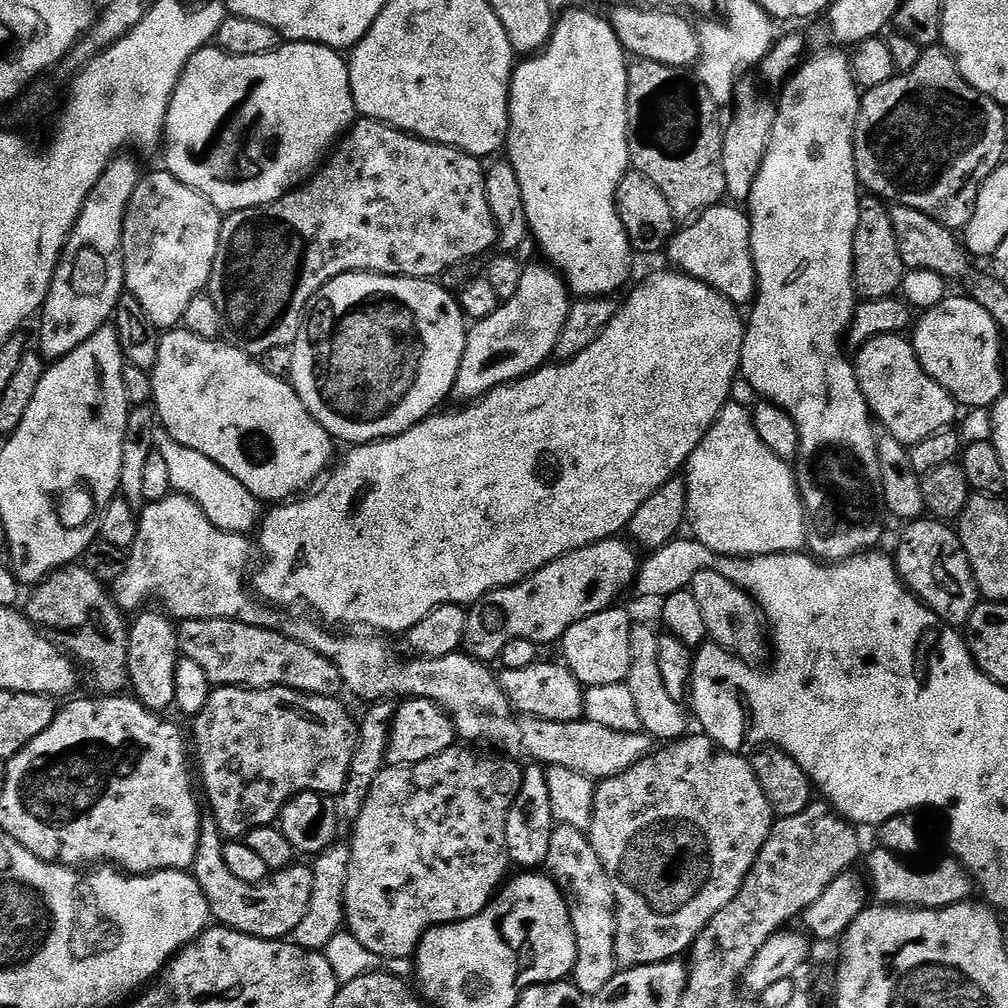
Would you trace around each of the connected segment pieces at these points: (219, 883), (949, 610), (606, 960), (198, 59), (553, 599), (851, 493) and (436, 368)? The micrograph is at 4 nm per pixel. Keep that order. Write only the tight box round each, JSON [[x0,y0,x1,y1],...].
[[191,818,314,940],[894,518,982,626],[546,824,618,997],[162,42,354,213],[463,538,642,662],[740,46,886,562],[290,272,468,445]]

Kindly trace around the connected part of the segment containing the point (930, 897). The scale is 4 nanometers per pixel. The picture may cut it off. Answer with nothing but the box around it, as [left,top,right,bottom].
[866,847,974,908]

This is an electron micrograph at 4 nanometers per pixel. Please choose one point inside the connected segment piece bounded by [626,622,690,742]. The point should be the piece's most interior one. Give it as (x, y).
(663, 718)

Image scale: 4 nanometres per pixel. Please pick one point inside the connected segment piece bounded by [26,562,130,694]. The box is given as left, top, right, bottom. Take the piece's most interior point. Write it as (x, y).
(70, 600)

